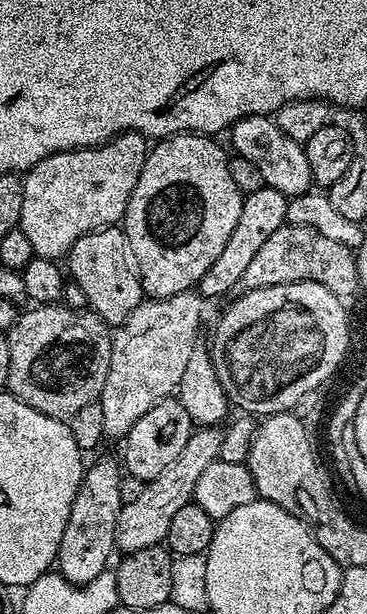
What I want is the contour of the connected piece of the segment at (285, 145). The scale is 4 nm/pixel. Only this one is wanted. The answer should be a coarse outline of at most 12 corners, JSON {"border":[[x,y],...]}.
{"border":[[271,116],[229,128],[233,154],[287,197],[311,190],[305,146]]}

